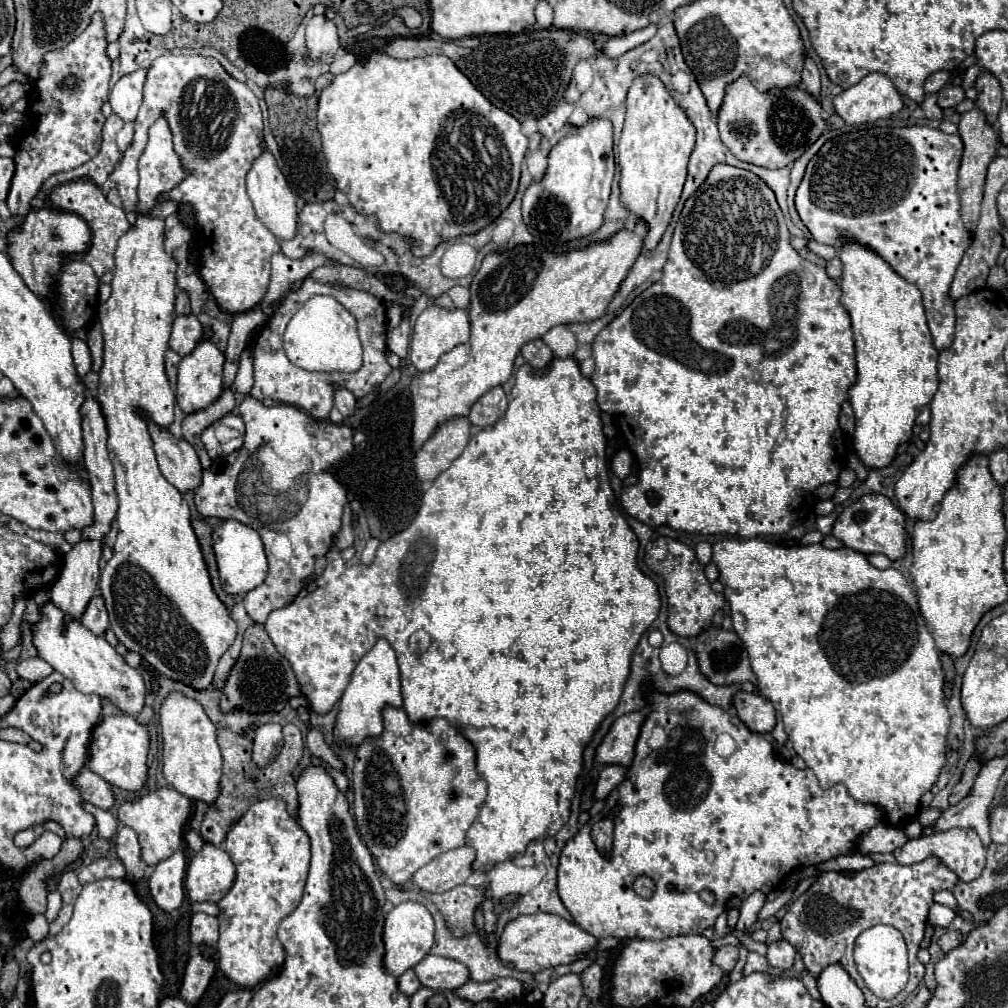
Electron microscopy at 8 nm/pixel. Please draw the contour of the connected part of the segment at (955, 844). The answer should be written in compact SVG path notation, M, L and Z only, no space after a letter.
M952 828L948 832L936 832L936 834L926 836L926 838L908 840L908 844L898 848L894 852L894 856L896 856L896 860L900 864L916 864L916 862L926 860L928 856L936 856L962 882L972 882L974 878L978 878L982 874L982 870L984 870L984 864L986 864L986 850L984 850L980 838L976 836L974 828Z

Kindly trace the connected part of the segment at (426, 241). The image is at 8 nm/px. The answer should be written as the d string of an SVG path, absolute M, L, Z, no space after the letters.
M386 52L370 54L360 66L352 66L348 72L334 76L332 84L320 92L318 132L322 138L322 150L328 160L328 172L336 180L338 190L342 190L348 196L356 212L364 216L374 216L382 232L398 232L402 236L414 238L416 244L412 252L416 256L428 256L442 240L452 240L462 234L474 234L480 228L488 226L494 218L498 218L502 208L506 208L512 202L512 196L516 194L518 178L520 178L520 164L528 148L528 138L520 132L520 122L508 112L490 104L446 56L424 56L424 58L412 58L412 60L398 60L398 58L388 56Z

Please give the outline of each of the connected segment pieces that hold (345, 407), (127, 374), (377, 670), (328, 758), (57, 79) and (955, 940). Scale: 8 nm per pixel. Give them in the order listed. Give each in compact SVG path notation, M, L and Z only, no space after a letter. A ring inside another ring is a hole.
M334 384L334 406L340 410L340 414L346 418L354 412L356 408L356 398L350 390L346 390L340 384Z
M160 116L152 126L150 126L150 132L148 132L148 144L140 156L140 162L138 162L138 174L140 174L140 184L138 184L138 218L134 222L134 226L118 240L118 246L116 246L116 252L114 252L114 262L116 262L116 268L114 268L114 280L112 280L112 294L110 298L100 304L98 310L98 319L100 319L100 326L102 332L104 332L104 366L100 370L100 386L98 386L98 402L102 406L102 412L104 412L104 418L106 418L106 426L108 426L108 432L110 432L110 438L108 438L108 452L110 452L110 460L114 464L114 474L116 474L116 494L118 494L118 514L116 514L116 522L118 522L118 536L116 536L116 544L114 544L114 556L106 562L104 570L102 570L102 578L100 578L100 590L102 590L102 598L106 600L106 610L108 610L108 616L110 616L110 630L116 634L116 638L120 640L120 644L124 644L130 652L138 652L158 674L166 676L166 678L172 678L172 680L178 680L178 682L184 682L188 686L192 686L194 690L206 690L210 684L212 684L212 678L214 678L214 672L216 672L216 666L222 658L222 654L232 646L234 638L236 638L236 622L230 618L230 612L228 608L220 602L220 598L216 596L212 584L210 584L210 576L208 576L208 570L206 570L206 564L204 564L204 558L202 558L202 552L200 552L200 546L198 546L198 540L196 540L196 534L190 526L190 508L188 504L184 504L182 500L182 494L160 474L158 470L158 462L156 462L156 456L154 456L154 450L152 450L152 440L150 440L150 434L148 434L148 428L146 428L146 422L136 414L136 410L144 410L152 422L156 422L158 426L164 426L168 428L174 420L174 404L176 404L176 398L174 398L174 392L170 388L170 382L164 374L164 352L168 348L168 338L170 338L170 326L172 326L172 320L174 320L174 298L176 298L176 260L174 256L166 254L164 250L164 220L162 218L152 218L150 212L160 204L164 202L160 194L166 194L170 190L174 190L182 180L186 180L190 176L190 170L184 168L180 156L176 154L174 150L174 142L172 142L172 130L168 126L168 120L164 116Z
M380 638L374 648L358 662L358 666L352 672L350 684L346 686L342 700L340 700L340 714L338 714L338 726L334 730L336 742L346 744L360 744L366 736L380 736L382 732L382 714L380 710L384 706L402 706L402 690L400 690L400 672L396 664L396 654L390 648L390 644Z
M314 728L308 730L306 744L308 744L308 750L310 750L312 756L320 758L322 762L326 762L328 766L332 766L334 770L340 770L340 772L346 770L346 766L344 766L344 762L340 760L340 756L338 756L338 754L336 754L328 744L326 744L322 732L318 732L318 730L314 730Z
M94 12L90 24L80 36L76 36L64 48L44 54L40 76L34 82L34 88L28 92L28 116L34 118L34 132L24 132L14 144L16 172L12 176L6 204L16 222L28 214L30 200L36 196L44 180L78 168L100 152L106 122L102 116L102 106L108 102L108 84L112 76L112 60L108 58L106 48L108 40L104 18L100 12ZM68 78L74 78L72 86L68 84Z
M948 930L948 932L944 932L942 936L940 936L940 940L938 940L938 944L940 944L940 948L942 948L942 952L950 952L954 946L958 946L962 942L962 938L960 938L960 934L956 932L952 932L952 930Z

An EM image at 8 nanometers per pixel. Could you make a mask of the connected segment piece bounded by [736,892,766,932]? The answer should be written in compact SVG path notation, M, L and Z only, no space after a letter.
M752 892L740 906L740 920L736 924L736 930L744 932L744 930L750 930L752 924L758 920L758 912L760 908L764 906L766 902L766 896L762 892Z

